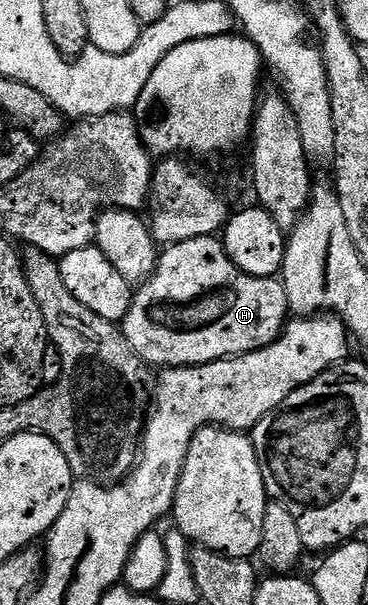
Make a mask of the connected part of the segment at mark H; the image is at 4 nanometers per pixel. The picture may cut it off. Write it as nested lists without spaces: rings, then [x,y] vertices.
[[[208,235],[168,244],[160,252],[155,273],[136,288],[131,309],[123,320],[123,330],[133,352],[150,368],[201,367],[220,359],[249,355],[271,345],[281,338],[290,315],[280,278],[264,279],[243,273],[227,257],[224,242]]]

